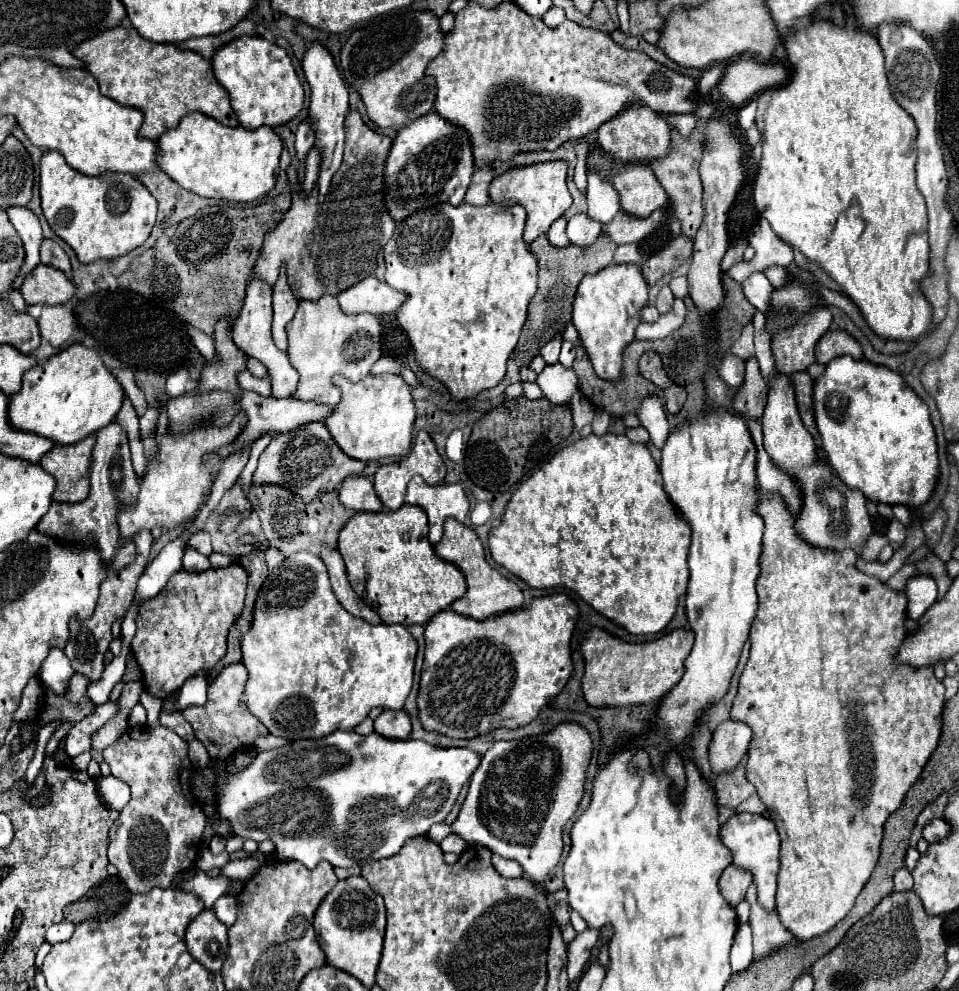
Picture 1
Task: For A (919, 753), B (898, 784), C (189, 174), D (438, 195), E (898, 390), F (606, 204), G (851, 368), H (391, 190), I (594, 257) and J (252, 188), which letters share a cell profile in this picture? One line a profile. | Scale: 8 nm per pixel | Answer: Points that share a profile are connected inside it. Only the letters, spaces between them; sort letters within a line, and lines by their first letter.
A B
C J
D H
E G
F
I

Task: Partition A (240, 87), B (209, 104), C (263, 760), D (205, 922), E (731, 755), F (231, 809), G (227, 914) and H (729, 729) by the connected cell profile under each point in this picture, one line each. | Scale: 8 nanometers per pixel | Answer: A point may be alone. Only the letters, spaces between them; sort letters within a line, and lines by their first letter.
A
B
C F
D
E H
G

